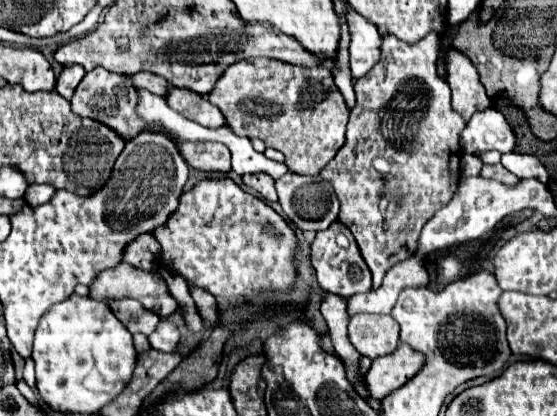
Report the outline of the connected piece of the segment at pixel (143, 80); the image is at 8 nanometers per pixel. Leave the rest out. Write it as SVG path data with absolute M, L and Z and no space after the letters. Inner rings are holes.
M133 74L129 78L131 78L131 82L135 82L135 88L145 88L145 90L149 90L153 94L159 94L159 96L167 94L169 84L163 82L163 78L155 76L155 74Z

